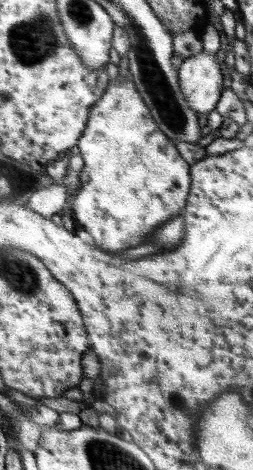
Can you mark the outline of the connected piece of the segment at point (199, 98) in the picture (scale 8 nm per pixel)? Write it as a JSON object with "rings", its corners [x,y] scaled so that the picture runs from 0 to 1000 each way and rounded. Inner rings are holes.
{"rings":[[[798,106],[723,128],[708,149],[711,185],[739,221],[794,245],[826,243],[866,221],[877,157],[854,123]]]}

